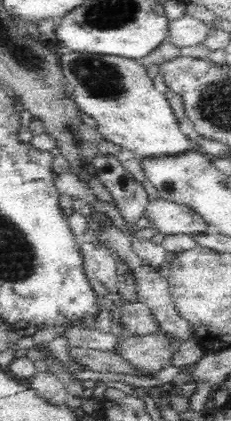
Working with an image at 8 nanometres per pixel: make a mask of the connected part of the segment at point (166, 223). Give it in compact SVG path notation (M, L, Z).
M155 196L145 204L143 216L157 232L165 234L203 234L212 230L200 214L185 204Z

